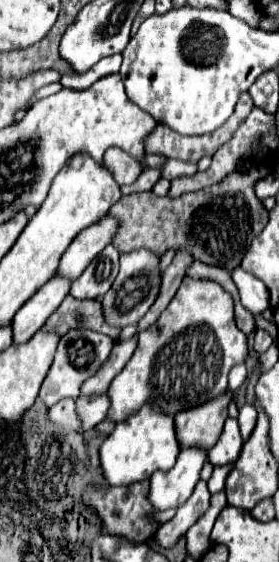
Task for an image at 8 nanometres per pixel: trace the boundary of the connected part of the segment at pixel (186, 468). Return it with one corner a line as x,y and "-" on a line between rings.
198,447
182,449
178,461
168,471
156,471
150,477
150,503
158,511
180,507
200,481
200,471
206,463
206,451

